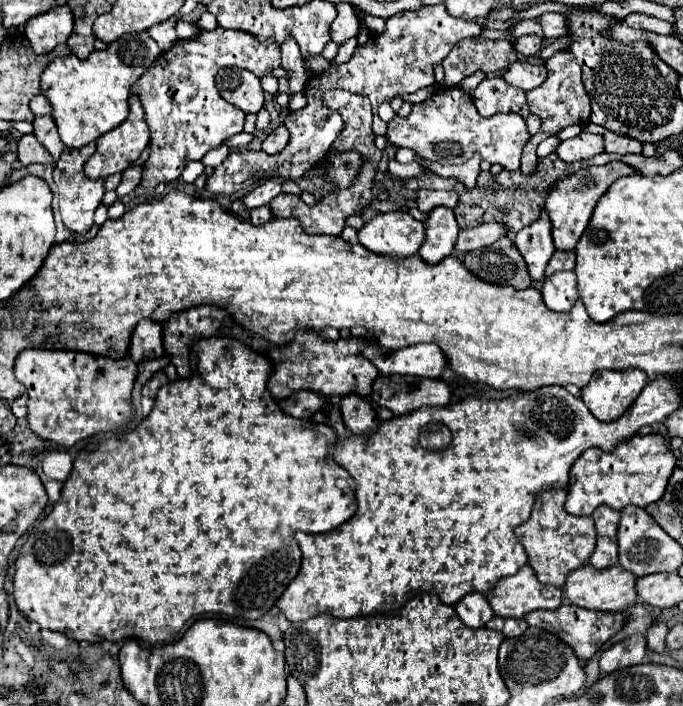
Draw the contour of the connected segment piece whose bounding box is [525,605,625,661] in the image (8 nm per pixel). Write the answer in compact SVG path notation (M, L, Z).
M561 605L555 611L531 611L531 613L525 615L525 619L533 627L543 627L545 631L551 631L553 635L559 635L559 639L563 639L575 651L575 655L579 655L579 659L587 661L599 651L599 647L603 645L603 641L607 641L611 637L611 633L617 633L623 627L625 615L615 613L613 627L607 627L607 625L601 623L601 617L599 617L597 611L587 611L587 609L581 609L581 607L575 607L575 605Z

